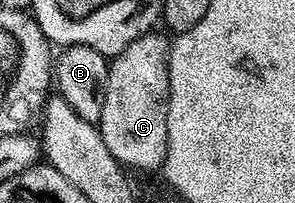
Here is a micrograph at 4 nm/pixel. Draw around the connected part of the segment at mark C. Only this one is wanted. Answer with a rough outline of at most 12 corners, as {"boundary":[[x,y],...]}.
{"boundary":[[169,40],[111,56],[102,139],[125,168],[168,156]]}

